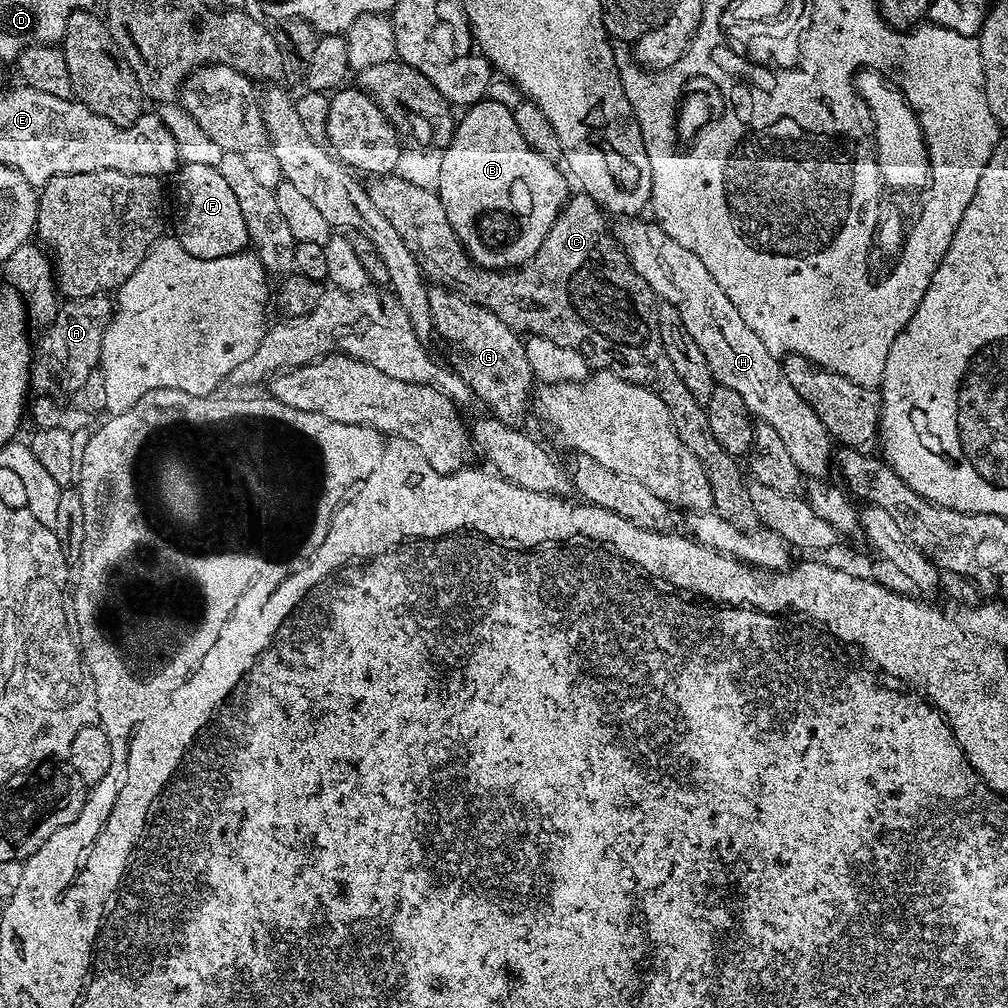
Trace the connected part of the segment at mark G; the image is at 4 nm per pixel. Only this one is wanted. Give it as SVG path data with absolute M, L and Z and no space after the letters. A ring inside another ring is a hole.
M449 288L428 289L432 327L444 340L449 340L464 355L464 365L458 368L469 393L485 404L497 420L511 425L524 407L529 407L534 392L534 377L530 358L526 358L524 340L513 328L506 326L498 314L490 314L482 306L454 294Z

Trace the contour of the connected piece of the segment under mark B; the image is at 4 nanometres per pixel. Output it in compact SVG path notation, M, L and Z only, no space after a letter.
M492 99L478 101L465 111L468 113L464 117L459 117L451 142L440 152L442 174L438 195L446 210L446 218L450 218L450 226L454 226L454 234L458 234L468 257L479 268L507 270L525 264L538 246L542 246L556 215L569 198L569 177L559 163L538 154L528 145L526 138L518 134L512 108Z

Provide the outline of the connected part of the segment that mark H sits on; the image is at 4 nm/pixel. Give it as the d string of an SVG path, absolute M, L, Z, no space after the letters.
M644 218L621 219L613 225L612 229L617 244L627 255L633 270L663 303L668 303L678 310L678 314L682 317L682 324L690 333L690 338L701 347L702 354L709 363L711 376L715 378L717 384L737 391L742 402L746 404L749 415L763 424L772 426L781 435L782 442L785 443L786 450L789 451L790 458L793 459L794 466L799 468L801 475L809 479L827 477L829 475L828 464L830 468L834 460L834 441L831 434L828 433L822 419L818 418L814 409L787 381L783 365L777 355L772 353L742 321L738 308L726 296L726 292L718 286L718 282L714 281L714 276L706 269L702 260L684 246L679 245L674 238L662 230L659 224L655 222L647 224Z

